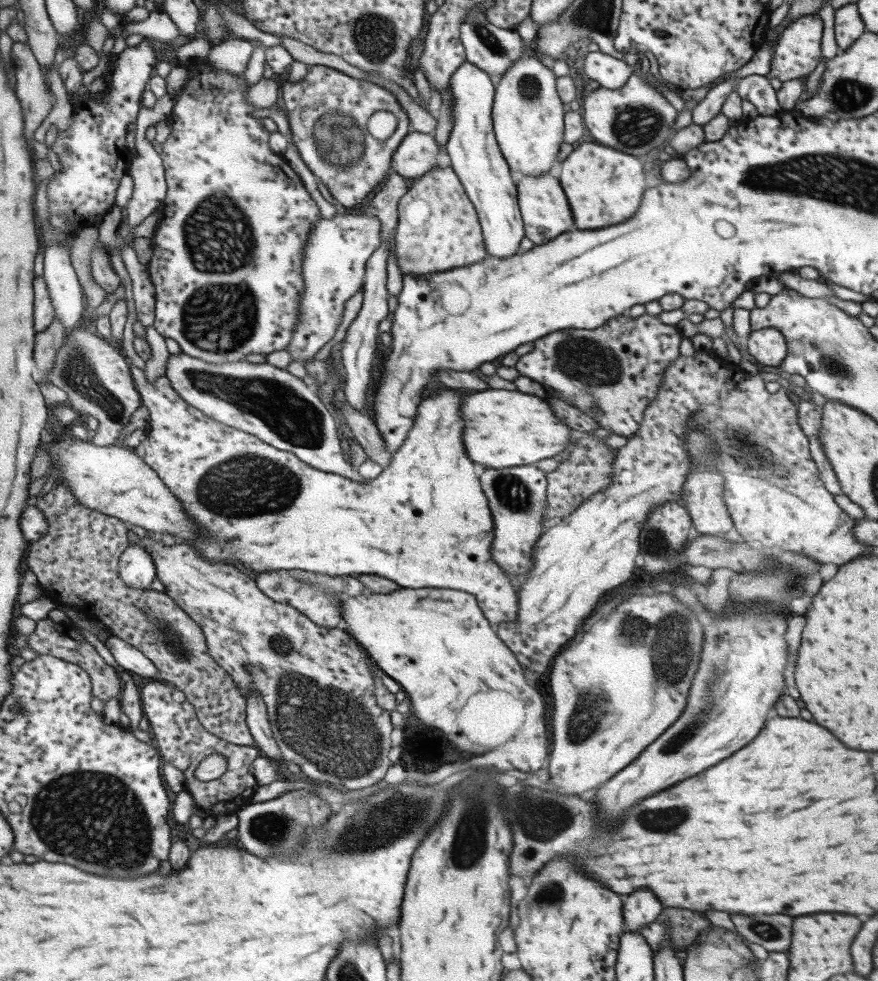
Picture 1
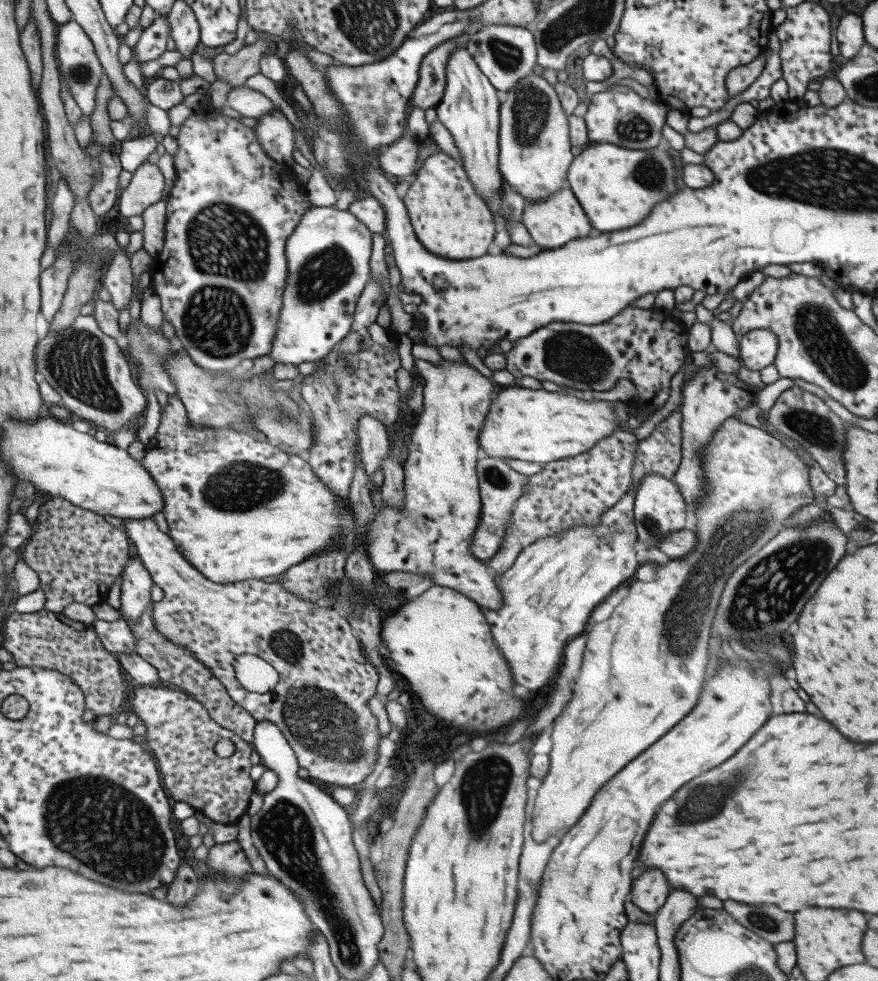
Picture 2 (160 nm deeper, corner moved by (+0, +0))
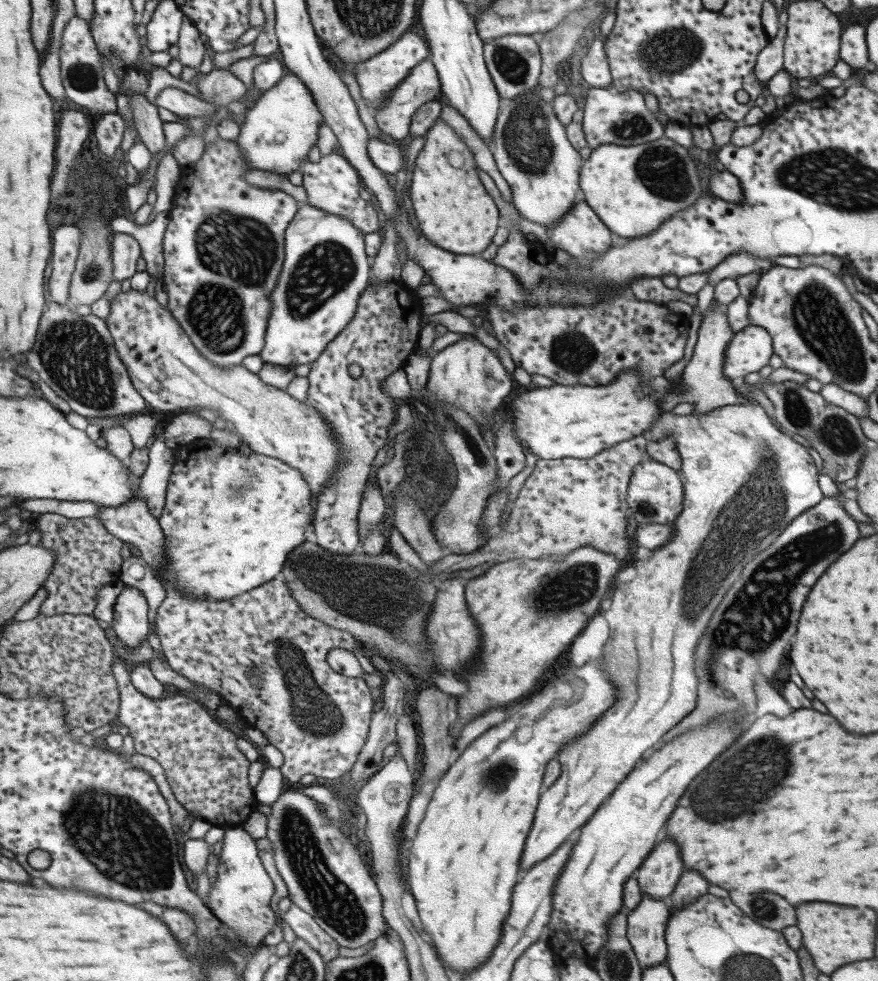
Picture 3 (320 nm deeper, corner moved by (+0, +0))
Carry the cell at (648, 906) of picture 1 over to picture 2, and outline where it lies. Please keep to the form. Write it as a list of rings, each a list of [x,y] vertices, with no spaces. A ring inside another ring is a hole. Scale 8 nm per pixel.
[[[647,868],[637,876],[637,880],[633,880],[629,899],[641,912],[653,915],[661,908],[667,894],[669,888],[663,872],[657,868]]]

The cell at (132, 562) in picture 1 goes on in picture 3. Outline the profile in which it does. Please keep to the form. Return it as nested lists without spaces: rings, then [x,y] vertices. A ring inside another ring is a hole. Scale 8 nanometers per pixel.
[[[126,586],[115,605],[114,632],[127,649],[135,651],[149,636],[150,604],[145,592],[136,586]]]

